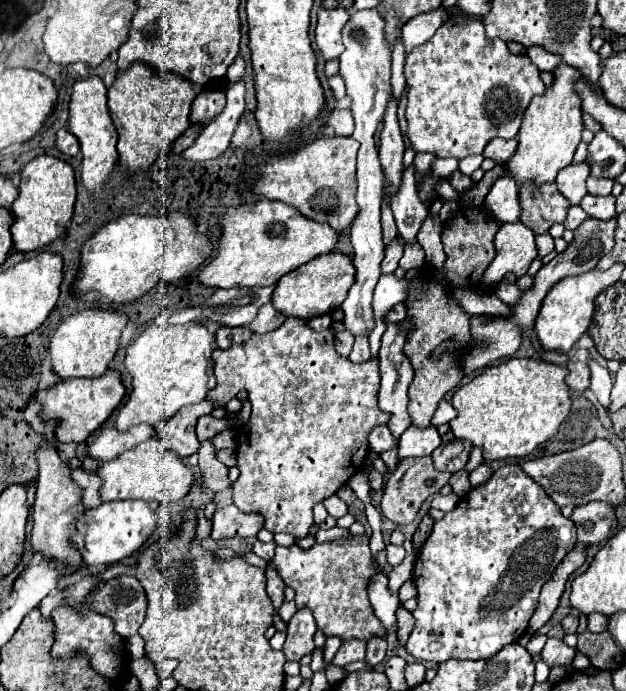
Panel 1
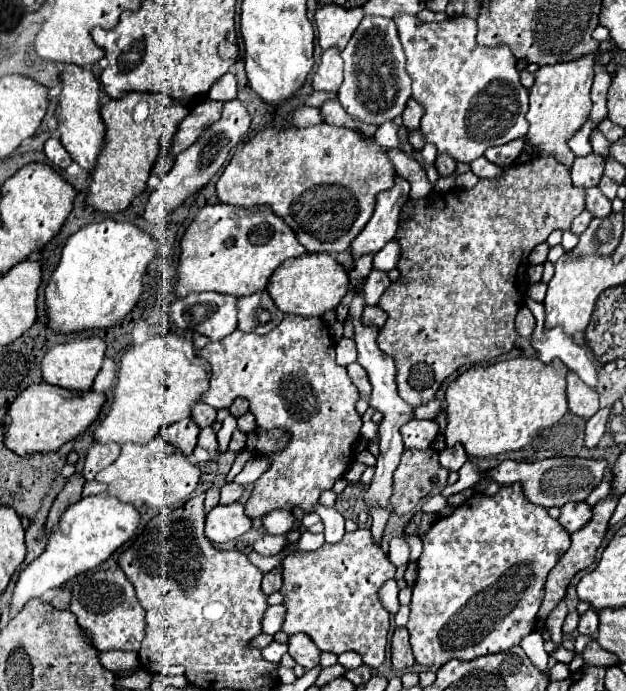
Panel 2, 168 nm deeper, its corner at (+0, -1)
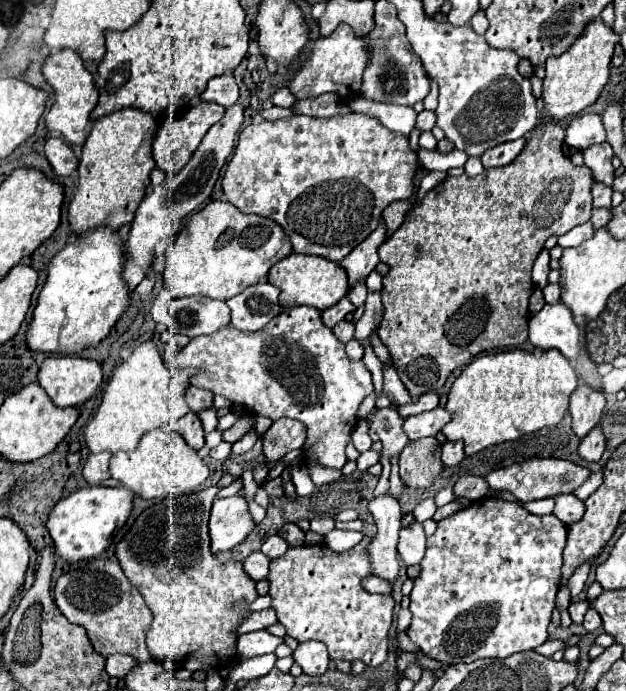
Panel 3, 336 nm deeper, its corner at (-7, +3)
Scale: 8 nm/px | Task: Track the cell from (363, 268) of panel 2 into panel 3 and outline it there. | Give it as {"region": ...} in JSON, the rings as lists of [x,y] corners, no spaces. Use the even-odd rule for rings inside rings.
{"region":[[[357,282],[353,288],[348,293],[348,298],[351,302],[358,308],[364,305],[365,300],[367,298],[367,288],[366,283],[364,282]]]}

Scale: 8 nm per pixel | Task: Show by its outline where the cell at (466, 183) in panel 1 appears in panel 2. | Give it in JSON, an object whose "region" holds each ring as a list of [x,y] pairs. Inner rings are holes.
{"region":[[[439,154],[435,160],[435,168],[437,168],[439,176],[451,176],[451,174],[455,174],[457,162],[453,162],[453,158],[449,158],[447,154]]]}

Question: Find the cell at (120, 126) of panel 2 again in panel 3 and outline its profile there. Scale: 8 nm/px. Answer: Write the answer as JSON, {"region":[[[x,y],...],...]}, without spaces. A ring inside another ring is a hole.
{"region":[[[124,108],[124,110],[112,112],[104,118],[98,118],[92,124],[92,132],[82,146],[82,156],[80,156],[80,166],[78,166],[78,190],[72,196],[70,206],[68,206],[68,222],[70,222],[72,234],[80,236],[98,226],[120,230],[124,224],[132,222],[134,212],[140,200],[144,198],[144,190],[150,184],[150,172],[154,170],[154,162],[152,162],[152,138],[154,136],[156,136],[154,118],[136,108]]]}

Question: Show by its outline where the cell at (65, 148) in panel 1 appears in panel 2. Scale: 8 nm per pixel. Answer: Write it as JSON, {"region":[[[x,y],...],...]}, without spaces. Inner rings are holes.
{"region":[[[49,138],[45,142],[45,154],[59,168],[67,168],[71,164],[71,154],[61,146],[61,140],[59,138]]]}

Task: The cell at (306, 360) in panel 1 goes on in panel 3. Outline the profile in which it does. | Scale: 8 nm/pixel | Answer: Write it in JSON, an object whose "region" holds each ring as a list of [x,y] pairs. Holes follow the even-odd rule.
{"region":[[[296,306],[280,312],[264,328],[256,332],[240,332],[232,326],[220,328],[208,336],[192,338],[170,360],[174,368],[198,368],[200,372],[190,378],[192,386],[220,394],[230,402],[242,404],[248,412],[266,418],[296,418],[306,426],[308,440],[304,444],[304,456],[314,456],[328,468],[342,468],[346,462],[344,448],[350,440],[356,424],[356,410],[360,402],[372,394],[372,376],[362,360],[354,362],[346,356],[344,344],[334,336],[330,328],[322,324],[320,310],[312,306]]]}

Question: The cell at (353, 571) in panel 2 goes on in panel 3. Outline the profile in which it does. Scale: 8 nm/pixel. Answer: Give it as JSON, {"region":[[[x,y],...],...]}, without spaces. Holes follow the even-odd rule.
{"region":[[[368,538],[360,542],[360,546],[348,550],[348,552],[334,552],[328,550],[322,542],[288,548],[282,558],[276,558],[270,562],[270,572],[266,580],[270,582],[270,608],[276,610],[278,622],[286,626],[288,636],[296,638],[298,642],[318,640],[326,644],[330,660],[362,660],[366,666],[380,666],[388,656],[388,630],[392,626],[392,610],[394,600],[392,596],[384,594],[368,594],[360,580],[368,576],[368,558],[364,558],[364,546],[368,544]]]}

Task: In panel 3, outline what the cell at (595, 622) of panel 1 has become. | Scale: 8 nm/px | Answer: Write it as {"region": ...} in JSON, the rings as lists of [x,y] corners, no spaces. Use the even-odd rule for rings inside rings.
{"region":[[[590,608],[590,610],[584,614],[584,622],[582,622],[582,626],[584,626],[588,632],[594,632],[596,628],[602,626],[602,618],[600,618],[600,614],[598,614],[594,608]]]}

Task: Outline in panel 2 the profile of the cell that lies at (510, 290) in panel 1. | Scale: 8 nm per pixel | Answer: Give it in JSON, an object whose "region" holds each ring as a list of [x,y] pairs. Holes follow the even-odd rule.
{"region":[[[529,296],[523,298],[525,306],[533,312],[535,320],[537,320],[537,328],[533,332],[531,338],[531,346],[537,350],[539,360],[543,362],[553,362],[555,358],[559,358],[569,370],[573,370],[587,386],[595,388],[597,386],[597,366],[595,362],[587,356],[587,350],[577,346],[561,328],[553,328],[553,330],[543,330],[543,304],[537,304],[535,300],[531,300]]]}

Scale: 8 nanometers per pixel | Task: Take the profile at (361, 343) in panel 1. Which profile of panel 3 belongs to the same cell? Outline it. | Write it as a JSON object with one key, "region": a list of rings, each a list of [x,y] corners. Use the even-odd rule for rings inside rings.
{"region":[[[382,408],[368,414],[370,418],[370,428],[378,434],[382,442],[382,452],[380,452],[380,464],[382,464],[382,476],[380,482],[374,490],[374,496],[382,496],[388,492],[388,476],[390,476],[390,460],[392,456],[398,456],[402,448],[408,444],[408,436],[402,430],[402,418],[395,408]]]}

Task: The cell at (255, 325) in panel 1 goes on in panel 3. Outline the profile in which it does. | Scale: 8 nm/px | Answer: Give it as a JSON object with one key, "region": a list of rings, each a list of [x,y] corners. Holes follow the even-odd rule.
{"region":[[[266,280],[248,286],[226,304],[232,312],[230,324],[238,330],[260,330],[282,312],[278,304],[278,288]]]}

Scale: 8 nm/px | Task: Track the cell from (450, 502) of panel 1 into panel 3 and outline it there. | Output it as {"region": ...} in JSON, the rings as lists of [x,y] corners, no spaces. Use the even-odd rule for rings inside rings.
{"region":[[[428,498],[428,500],[424,500],[424,502],[420,502],[416,508],[414,508],[414,520],[418,520],[418,522],[424,522],[424,520],[428,520],[428,518],[432,518],[434,516],[434,512],[436,512],[436,504],[434,504],[434,500],[432,498]]]}

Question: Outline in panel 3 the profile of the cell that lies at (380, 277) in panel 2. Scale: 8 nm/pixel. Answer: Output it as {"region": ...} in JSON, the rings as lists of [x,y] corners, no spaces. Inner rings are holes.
{"region":[[[378,292],[368,294],[368,300],[364,304],[364,314],[356,322],[356,332],[354,332],[354,338],[360,342],[360,346],[370,344],[370,336],[378,330],[382,316],[384,316],[384,306],[380,302],[380,294]]]}

